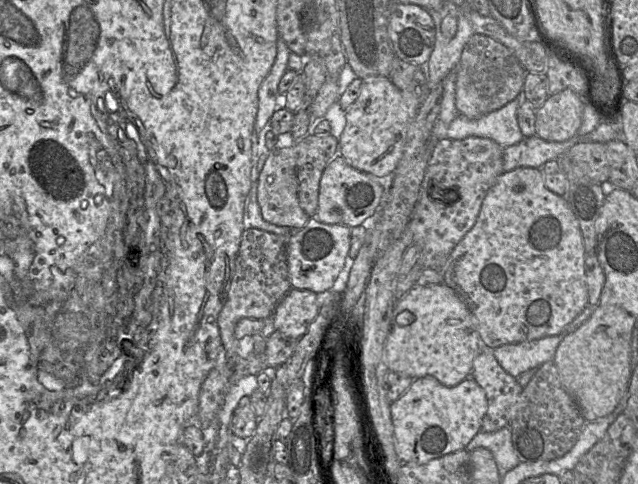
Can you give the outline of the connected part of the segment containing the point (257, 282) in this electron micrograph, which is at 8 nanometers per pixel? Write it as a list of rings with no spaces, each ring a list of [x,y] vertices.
[[[245,229],[234,261],[223,307],[218,316],[220,338],[225,355],[235,356],[234,329],[243,318],[266,319],[292,289],[287,266],[287,245],[290,235],[277,235],[261,229]]]

